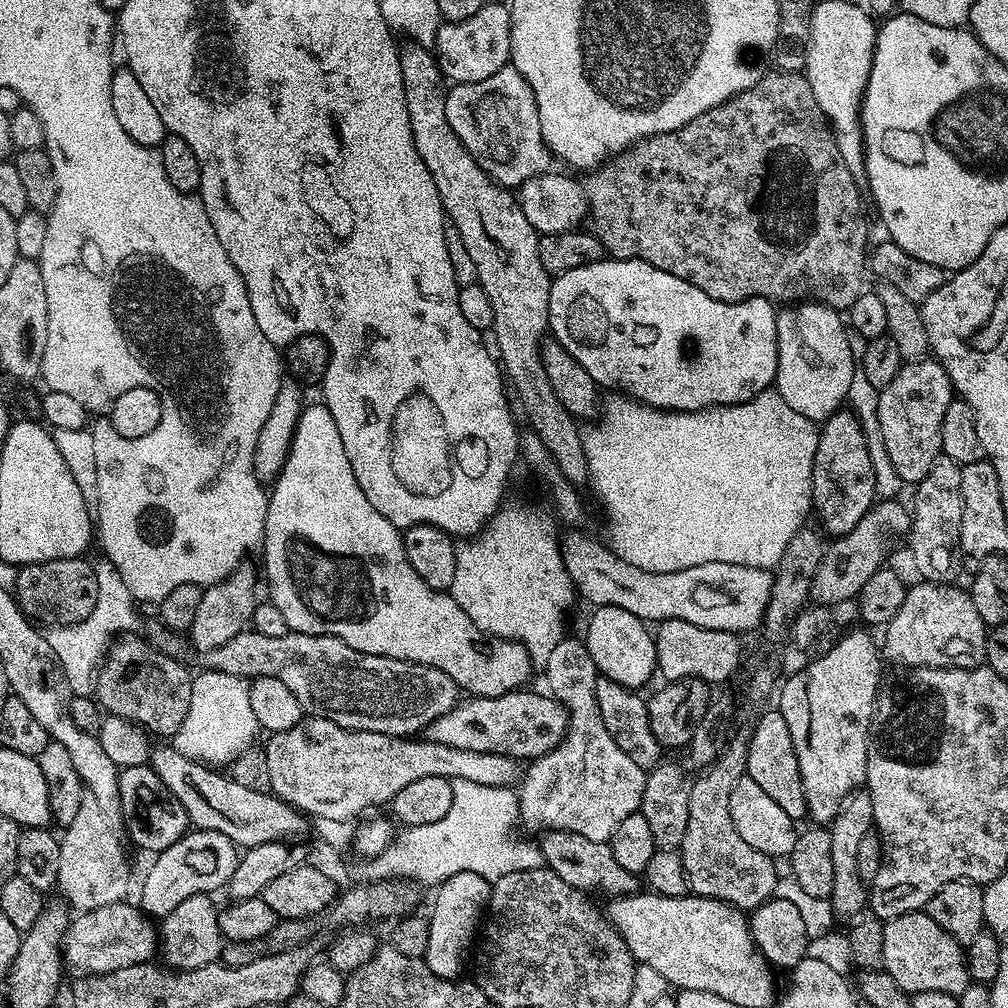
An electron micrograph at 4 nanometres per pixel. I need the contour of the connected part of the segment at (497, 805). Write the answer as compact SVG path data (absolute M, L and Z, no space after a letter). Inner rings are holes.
M452 781L454 802L446 818L426 826L405 827L392 845L377 856L358 858L349 868L350 882L355 885L379 880L403 880L439 886L458 873L474 873L494 882L518 870L545 867L535 843L512 836L520 820L520 798L515 787L478 786L478 782Z

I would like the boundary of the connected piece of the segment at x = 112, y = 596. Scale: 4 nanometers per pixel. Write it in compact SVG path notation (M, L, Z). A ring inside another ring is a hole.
M105 559L102 566L100 593L94 610L90 610L90 618L77 624L61 624L47 629L50 650L54 650L54 658L64 671L64 683L72 696L93 695L96 687L96 674L104 663L110 645L121 634L132 634L138 629L137 603L132 599L130 590L126 590L126 582L122 582L122 574L118 574L114 562Z

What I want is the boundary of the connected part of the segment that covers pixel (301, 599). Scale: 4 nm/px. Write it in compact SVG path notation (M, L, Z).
M323 402L309 403L301 410L285 464L270 488L263 548L270 602L282 610L282 618L286 618L291 631L333 636L362 654L429 664L449 676L457 689L465 688L465 693L472 696L501 696L527 685L524 683L534 669L534 661L521 644L489 636L470 622L466 610L454 602L451 594L434 590L418 578L406 558L401 529L382 518L370 506L370 498L362 494L350 458L346 458L346 446L342 446L334 414Z

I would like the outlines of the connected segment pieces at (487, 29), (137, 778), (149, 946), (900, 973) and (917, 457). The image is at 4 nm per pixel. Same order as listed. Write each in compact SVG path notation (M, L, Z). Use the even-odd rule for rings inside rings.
M486 2L474 18L466 22L441 23L436 32L434 55L445 81L452 84L473 84L498 74L509 67L512 58L512 13L509 5Z
M148 764L119 769L118 798L120 816L128 836L144 852L155 854L174 846L189 831L188 815L182 810L182 802L170 794L168 787Z
M128 903L81 912L69 923L62 941L62 964L73 972L73 977L101 976L126 966L149 963L152 955L157 955L158 932L153 921L135 903Z
M927 911L907 912L883 925L882 958L883 971L888 973L892 983L909 994L938 990L960 997L970 983L966 952L958 941L932 918Z
M925 358L923 360L909 360L901 363L898 374L890 378L890 382L879 389L878 398L878 424L881 426L882 442L885 443L886 450L893 463L894 470L903 483L908 486L915 486L920 483L926 474L941 459L940 443L942 442L942 418L946 418L946 406L954 398L952 379L946 374L944 365L935 358Z

